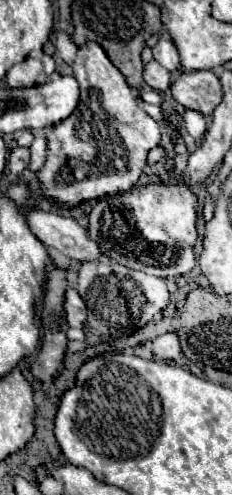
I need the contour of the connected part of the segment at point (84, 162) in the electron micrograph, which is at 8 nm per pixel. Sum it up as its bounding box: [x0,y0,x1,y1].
[39,42,161,208]

